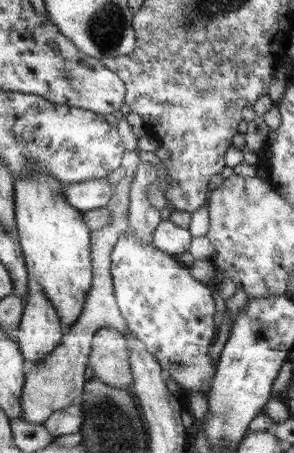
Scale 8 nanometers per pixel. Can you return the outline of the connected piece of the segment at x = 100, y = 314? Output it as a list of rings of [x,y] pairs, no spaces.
[[[126,150],[122,165],[125,176],[120,185],[115,186],[113,196],[106,207],[111,211],[111,222],[102,227],[102,233],[93,235],[93,287],[86,296],[85,307],[80,317],[65,331],[61,345],[30,367],[26,372],[24,392],[22,393],[22,419],[28,423],[44,423],[56,411],[60,411],[79,401],[86,383],[86,369],[89,369],[90,352],[93,349],[93,338],[100,329],[116,329],[118,333],[130,333],[127,321],[117,304],[116,290],[113,288],[111,253],[119,235],[126,233],[129,227],[127,209],[129,191],[133,180],[134,167],[139,163],[137,150]]]

